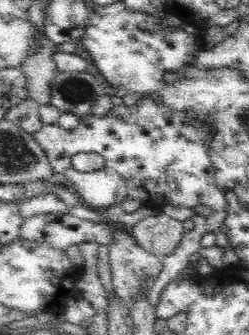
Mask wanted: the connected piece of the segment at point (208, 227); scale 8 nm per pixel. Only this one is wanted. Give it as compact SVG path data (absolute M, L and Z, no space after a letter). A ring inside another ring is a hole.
M150 98L138 99L132 106L127 107L123 104L113 106L105 116L93 116L90 113L82 116L81 124L67 132L57 123L44 124L39 132L32 133L35 140L43 147L51 167L56 174L67 176L67 186L70 190L77 193L83 204L106 208L109 204L120 203L125 197L137 198L141 200L142 206L160 209L163 203L173 204L175 206L184 206L189 209L197 206L209 208L211 213L207 216L191 211L190 219L193 221L193 228L183 234L181 244L171 256L161 258L161 270L155 280L153 280L151 292L149 292L149 301L153 307L157 304L160 292L172 280L179 277L182 270L185 270L189 264L189 256L196 254L200 250L201 238L205 234L213 234L222 228L227 214L227 199L221 192L213 176L213 168L210 164L210 156L204 138L212 131L210 124L199 124L198 120L189 120L190 116L171 112L166 106L157 104ZM81 152L97 152L101 154L106 164L100 172L83 173L75 171L72 167L71 156L81 154Z

